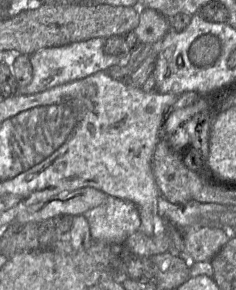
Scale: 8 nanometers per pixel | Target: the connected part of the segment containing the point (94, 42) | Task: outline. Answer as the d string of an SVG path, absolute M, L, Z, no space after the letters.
M93 38L86 41L75 42L65 46L40 49L29 56L33 70L31 82L25 87L19 87L19 94L32 95L44 92L55 86L79 80L106 71L111 66L127 64L127 59L104 52L106 39Z

